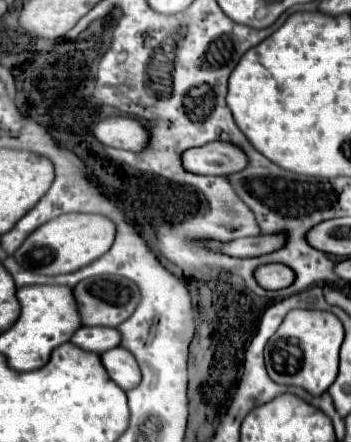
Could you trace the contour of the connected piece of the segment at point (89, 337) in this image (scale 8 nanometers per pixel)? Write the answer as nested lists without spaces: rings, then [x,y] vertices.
[[[81,327],[75,335],[73,335],[73,343],[79,345],[81,349],[87,351],[95,351],[95,353],[105,353],[113,347],[119,345],[119,331],[111,329],[111,327]]]

